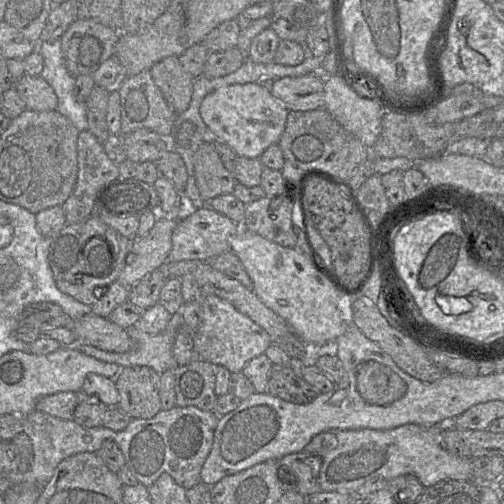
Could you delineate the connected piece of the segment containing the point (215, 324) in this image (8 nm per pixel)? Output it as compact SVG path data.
M215 295L202 298L203 319L196 329L201 360L224 366L230 373L242 372L247 363L265 353L272 344L269 334L231 303Z

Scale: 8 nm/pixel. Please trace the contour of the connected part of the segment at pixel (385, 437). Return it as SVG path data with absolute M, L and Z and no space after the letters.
M406 424L390 430L329 429L316 435L301 451L320 458L318 487L321 491L356 491L371 478L392 478L412 474L430 487L442 480L473 479L472 460L459 457L444 448L443 429L446 425L422 427Z

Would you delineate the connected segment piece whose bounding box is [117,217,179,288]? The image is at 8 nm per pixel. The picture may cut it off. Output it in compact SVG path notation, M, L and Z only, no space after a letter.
M159 217L147 235L136 237L117 281L131 288L151 272L164 269L178 222L179 218Z

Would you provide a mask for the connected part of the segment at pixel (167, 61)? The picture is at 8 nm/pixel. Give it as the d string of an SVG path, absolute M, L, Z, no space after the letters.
M169 56L150 69L156 86L176 114L188 109L192 98L194 78L183 68L179 58Z

